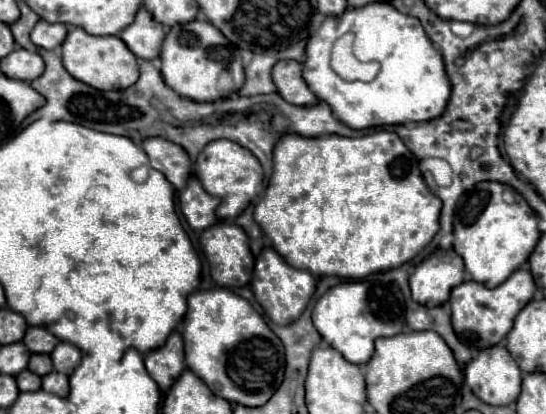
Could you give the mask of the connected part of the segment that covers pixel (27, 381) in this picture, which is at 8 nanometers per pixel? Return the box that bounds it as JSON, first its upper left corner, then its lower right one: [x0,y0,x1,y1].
[16,370,40,392]

